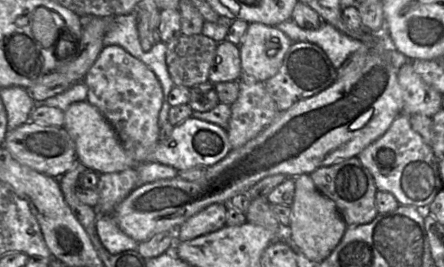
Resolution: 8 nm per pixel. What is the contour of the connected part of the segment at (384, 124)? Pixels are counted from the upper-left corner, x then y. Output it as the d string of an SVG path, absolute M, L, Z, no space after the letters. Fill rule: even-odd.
M382 29L380 32L374 34L375 41L372 45L366 45L370 47L367 54L367 61L359 72L357 72L355 75L345 75L341 79L337 79L330 87L326 88L319 94L300 100L289 109L280 112L279 115L274 119L274 121L269 124L262 132L260 132L255 138L237 149L232 149L223 160L209 167L206 174L200 179L196 181L186 181L181 179L179 176L176 176L171 179L161 179L154 182L145 183L132 190L130 194L120 204L117 205L114 212L112 213L119 228L126 235L128 235L138 243L147 241L155 234L167 232L170 230L177 230L187 219L211 204L223 203L227 207L229 205L229 200L233 196L245 193L265 177L277 174L283 174L288 178L295 178L303 174L310 175L318 168L330 166L345 159L358 156L361 151L363 151L367 146L380 138L389 129L394 119L402 113L403 108L403 91L398 82L399 69L395 67L390 61L390 53L392 50L396 49L395 45L387 29Z

